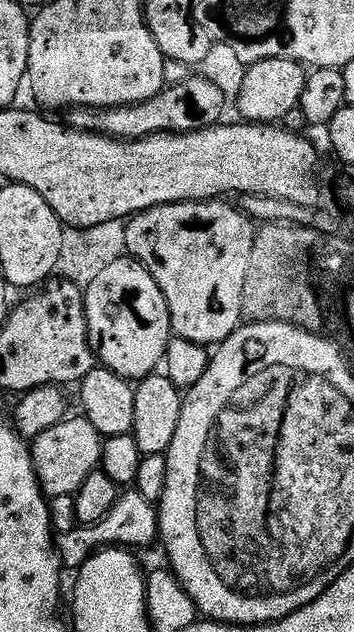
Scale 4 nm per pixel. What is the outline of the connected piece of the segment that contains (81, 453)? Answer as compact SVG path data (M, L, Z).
M67 416L66 420L56 427L48 427L48 431L44 431L32 441L34 470L43 493L50 499L73 498L84 487L84 481L102 464L103 437L87 417L74 416Z

